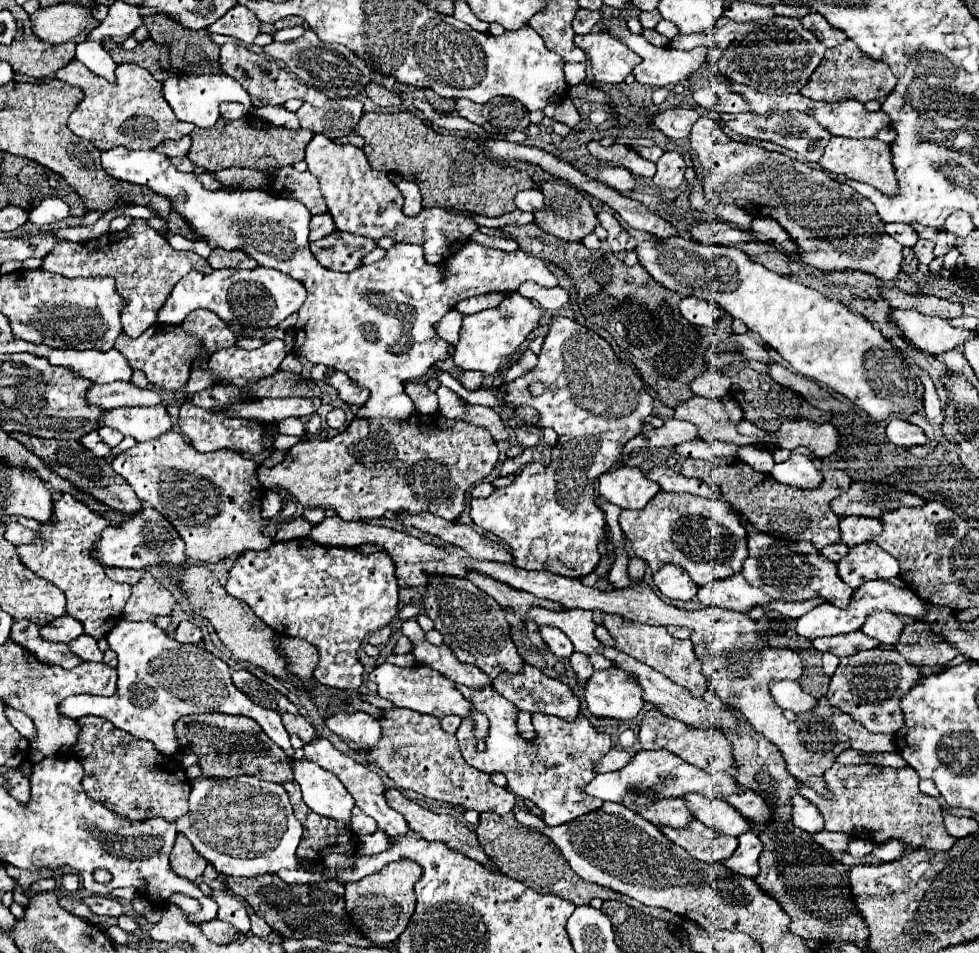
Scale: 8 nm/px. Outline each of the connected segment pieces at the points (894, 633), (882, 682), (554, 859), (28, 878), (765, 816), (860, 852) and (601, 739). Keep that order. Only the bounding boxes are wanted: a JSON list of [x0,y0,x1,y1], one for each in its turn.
[[861,613,905,645],[825,645,945,733],[475,811,683,923],[7,865,53,887],[727,787,769,825],[847,839,873,857],[457,685,613,827]]

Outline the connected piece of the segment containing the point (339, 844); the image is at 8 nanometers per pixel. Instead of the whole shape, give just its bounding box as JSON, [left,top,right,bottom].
[283,781,357,863]

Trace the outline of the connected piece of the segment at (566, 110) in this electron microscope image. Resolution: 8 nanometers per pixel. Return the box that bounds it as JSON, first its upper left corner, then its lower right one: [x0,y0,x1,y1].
[543,97,581,127]

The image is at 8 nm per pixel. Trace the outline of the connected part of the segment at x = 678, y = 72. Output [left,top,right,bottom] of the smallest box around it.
[605,17,707,87]

